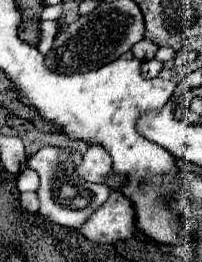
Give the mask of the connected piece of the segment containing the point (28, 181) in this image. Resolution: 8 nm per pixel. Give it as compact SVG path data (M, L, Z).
M27 168L27 170L17 178L17 190L19 190L19 192L27 192L27 190L33 190L33 192L35 192L37 184L39 184L39 176L37 176L37 172L33 172L31 168Z

